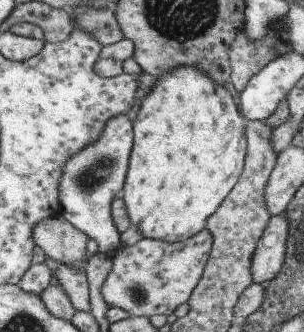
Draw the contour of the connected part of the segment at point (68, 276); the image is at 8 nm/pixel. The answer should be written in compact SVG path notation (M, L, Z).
M60 264L59 285L71 297L73 306L78 312L89 312L90 287L85 270L76 270L72 266Z

